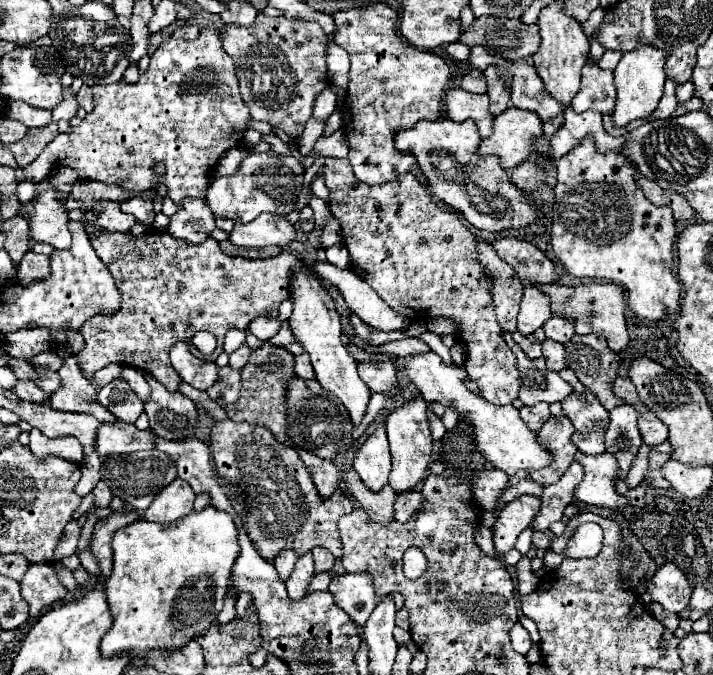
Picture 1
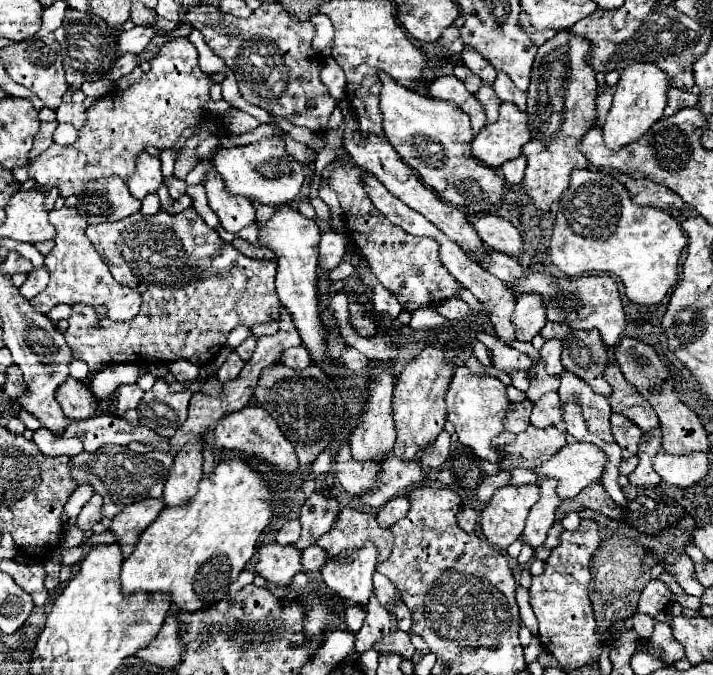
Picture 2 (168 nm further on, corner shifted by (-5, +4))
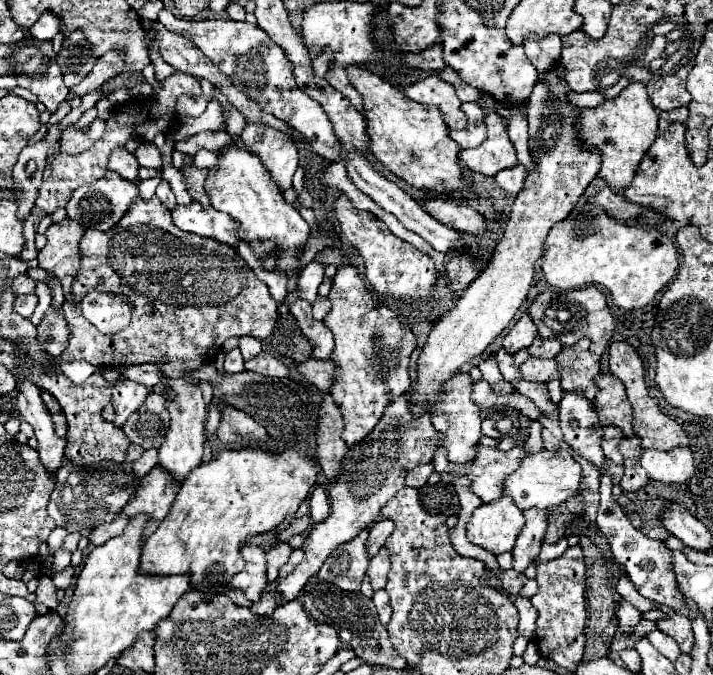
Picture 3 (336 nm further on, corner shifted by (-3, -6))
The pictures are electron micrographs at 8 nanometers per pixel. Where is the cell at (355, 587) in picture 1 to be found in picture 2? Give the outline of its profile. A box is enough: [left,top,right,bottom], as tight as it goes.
[321,544,379,606]

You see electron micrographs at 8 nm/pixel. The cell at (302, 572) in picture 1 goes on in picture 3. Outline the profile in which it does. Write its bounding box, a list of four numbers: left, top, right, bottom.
[227,544,267,602]

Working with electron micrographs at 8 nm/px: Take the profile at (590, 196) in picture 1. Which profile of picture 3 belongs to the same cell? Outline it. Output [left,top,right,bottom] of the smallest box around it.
[541,202,677,310]

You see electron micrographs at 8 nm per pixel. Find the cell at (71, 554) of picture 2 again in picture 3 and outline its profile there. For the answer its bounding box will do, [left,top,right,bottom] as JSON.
[51,566,75,590]

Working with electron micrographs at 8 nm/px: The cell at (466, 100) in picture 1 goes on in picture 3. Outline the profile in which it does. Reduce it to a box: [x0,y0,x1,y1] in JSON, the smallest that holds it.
[403,76,467,130]

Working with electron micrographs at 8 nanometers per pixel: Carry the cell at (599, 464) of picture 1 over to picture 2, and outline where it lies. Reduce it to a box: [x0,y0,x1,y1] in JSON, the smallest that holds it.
[537,442,607,500]

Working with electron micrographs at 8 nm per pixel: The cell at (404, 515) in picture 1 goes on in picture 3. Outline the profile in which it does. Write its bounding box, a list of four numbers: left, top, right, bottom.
[367,520,393,558]

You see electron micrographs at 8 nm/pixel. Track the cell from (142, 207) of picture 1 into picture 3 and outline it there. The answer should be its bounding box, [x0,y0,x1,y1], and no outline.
[107,148,139,182]

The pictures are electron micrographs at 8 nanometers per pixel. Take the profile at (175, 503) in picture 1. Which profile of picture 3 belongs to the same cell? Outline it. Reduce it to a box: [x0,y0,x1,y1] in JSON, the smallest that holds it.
[153,378,207,480]

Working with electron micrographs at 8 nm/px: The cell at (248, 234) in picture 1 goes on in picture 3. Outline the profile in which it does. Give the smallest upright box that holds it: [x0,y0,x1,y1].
[181,154,209,206]

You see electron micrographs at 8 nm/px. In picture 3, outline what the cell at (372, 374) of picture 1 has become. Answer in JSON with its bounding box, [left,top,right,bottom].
[295,358,335,392]

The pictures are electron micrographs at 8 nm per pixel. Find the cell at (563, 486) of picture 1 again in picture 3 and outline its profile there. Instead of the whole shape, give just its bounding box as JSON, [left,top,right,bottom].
[511,508,547,572]

